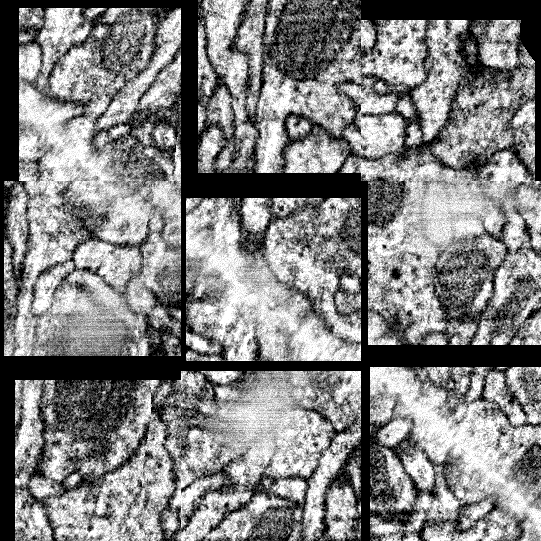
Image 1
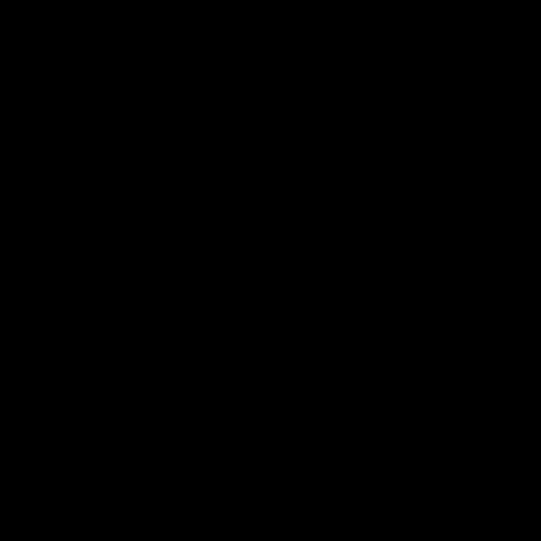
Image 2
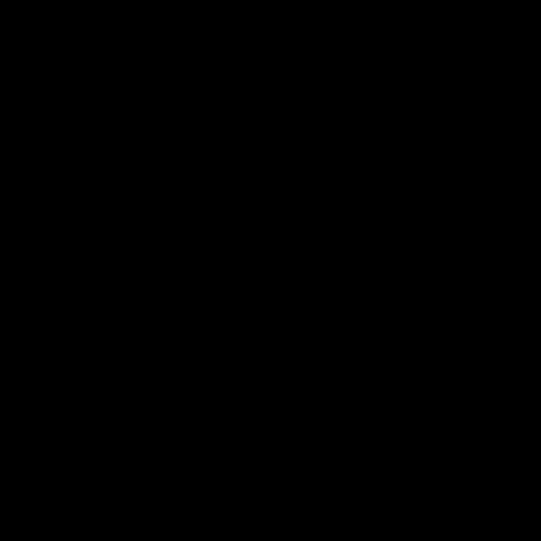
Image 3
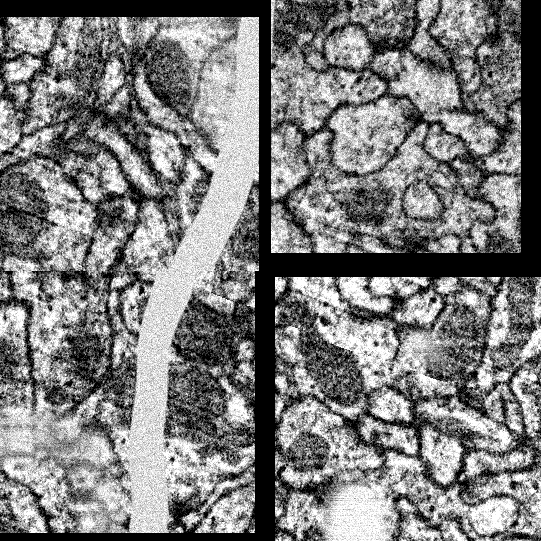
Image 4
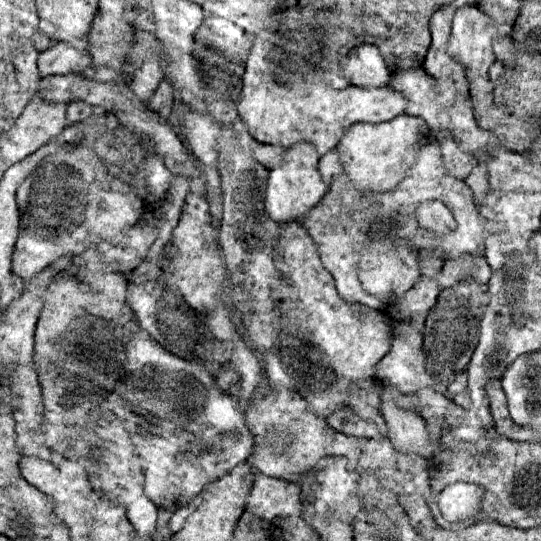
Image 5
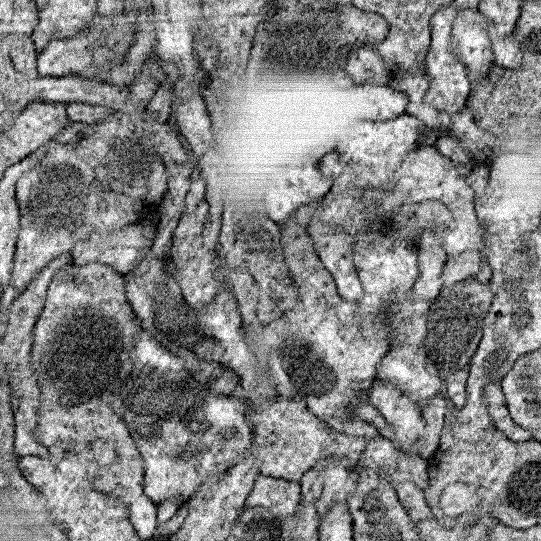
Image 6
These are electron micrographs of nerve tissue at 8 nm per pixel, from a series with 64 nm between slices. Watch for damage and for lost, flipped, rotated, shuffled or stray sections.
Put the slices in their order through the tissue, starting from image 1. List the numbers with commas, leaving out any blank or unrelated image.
1, 6, 5, 4

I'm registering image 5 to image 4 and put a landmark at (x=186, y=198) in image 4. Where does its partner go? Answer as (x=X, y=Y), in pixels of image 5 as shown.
(x=230, y=190)

